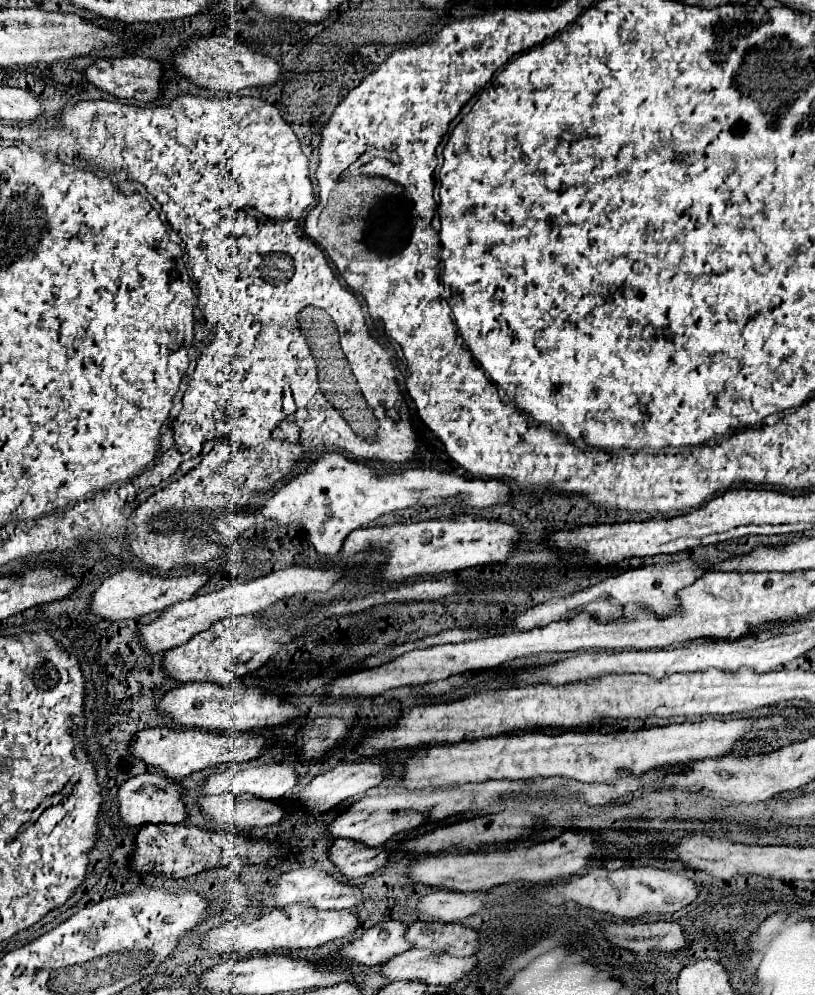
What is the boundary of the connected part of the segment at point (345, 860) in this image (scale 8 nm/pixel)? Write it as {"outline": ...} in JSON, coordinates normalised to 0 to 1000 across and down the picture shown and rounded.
{"outline":[[[416,842],[406,850],[406,864],[426,884],[433,884],[470,872],[477,864],[477,856],[472,850],[455,852],[448,848],[436,848],[433,844]]]}

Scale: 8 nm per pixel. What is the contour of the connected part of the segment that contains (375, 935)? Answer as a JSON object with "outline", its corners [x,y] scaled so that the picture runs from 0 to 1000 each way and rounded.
{"outline":[[[492,925],[465,927],[460,933],[450,935],[440,945],[423,951],[413,963],[431,963],[433,967],[440,967],[455,973],[472,969],[482,961],[490,961],[504,955],[507,949],[502,949],[497,943],[499,933],[502,929]]]}

